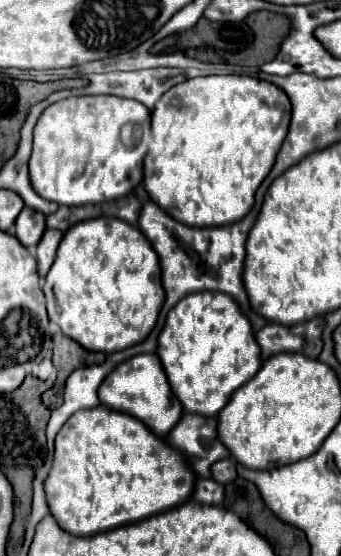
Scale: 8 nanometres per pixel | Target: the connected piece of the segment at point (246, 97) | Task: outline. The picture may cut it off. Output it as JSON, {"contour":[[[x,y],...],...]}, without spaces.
{"contour":[[[203,76],[203,78],[191,78],[185,80],[183,84],[177,84],[175,88],[171,88],[169,92],[165,92],[161,96],[161,100],[157,100],[153,112],[151,112],[151,146],[149,152],[145,156],[143,162],[143,184],[145,190],[149,192],[151,200],[163,210],[169,212],[169,216],[173,216],[175,220],[179,220],[181,224],[187,226],[225,226],[225,224],[233,224],[237,220],[241,220],[253,206],[253,196],[255,190],[259,188],[259,184],[263,182],[263,178],[269,174],[271,166],[275,164],[275,156],[287,136],[287,128],[289,128],[289,120],[291,120],[291,104],[289,98],[285,96],[285,92],[277,86],[273,86],[271,82],[265,80],[255,80],[251,76]]]}

